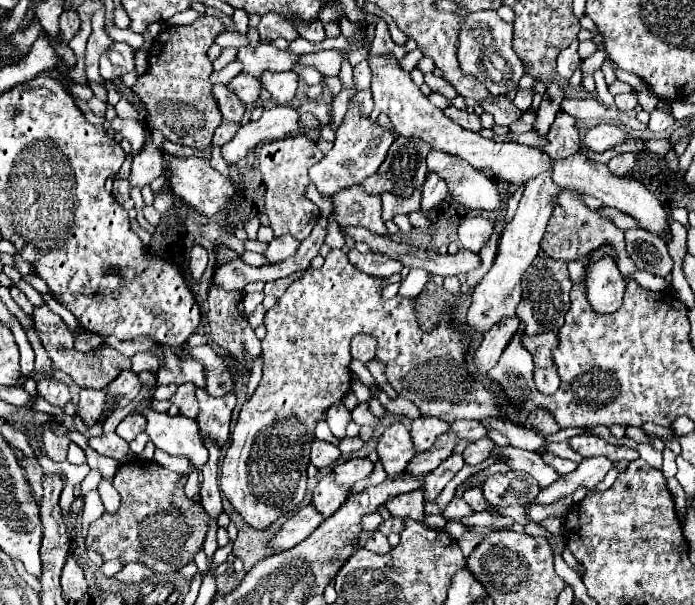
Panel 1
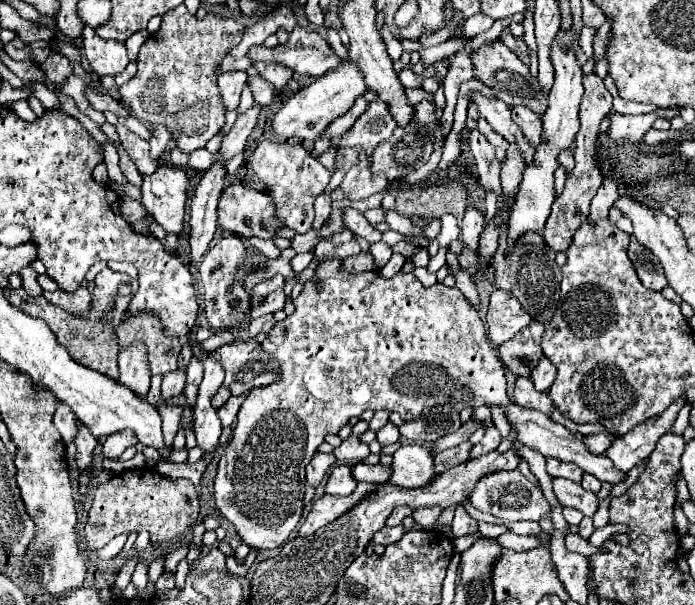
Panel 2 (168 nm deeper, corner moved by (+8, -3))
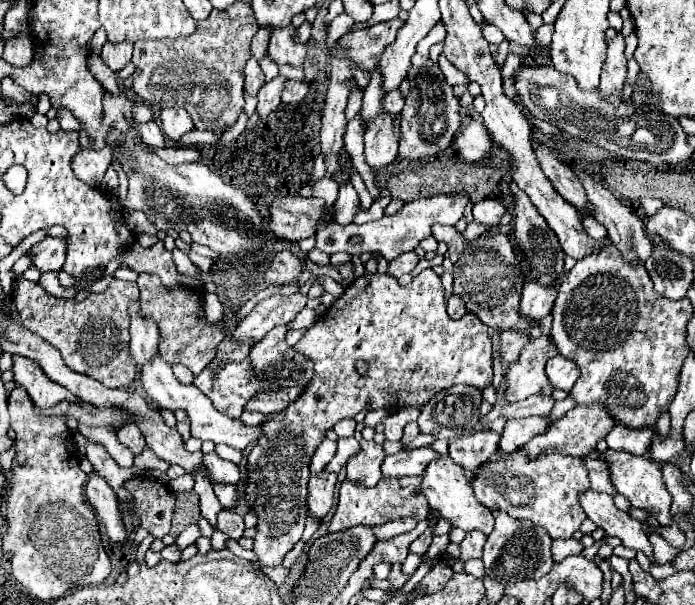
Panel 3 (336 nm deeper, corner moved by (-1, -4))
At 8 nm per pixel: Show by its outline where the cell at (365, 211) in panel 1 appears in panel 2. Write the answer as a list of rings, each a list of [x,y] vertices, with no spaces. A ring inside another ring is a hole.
[[[359,156],[359,164],[355,164],[355,168],[351,168],[351,172],[347,172],[341,190],[347,194],[349,200],[359,200],[359,198],[369,198],[371,194],[377,192],[385,192],[389,180],[387,176],[373,174],[369,168],[369,158],[367,156]]]

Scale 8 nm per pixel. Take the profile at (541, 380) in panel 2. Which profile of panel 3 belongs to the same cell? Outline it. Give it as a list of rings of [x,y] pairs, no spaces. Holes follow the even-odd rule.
[[[554,355],[546,363],[546,375],[548,375],[552,387],[562,389],[562,391],[568,393],[572,389],[572,385],[576,383],[580,371],[576,369],[576,365],[572,361],[568,361],[560,355]]]

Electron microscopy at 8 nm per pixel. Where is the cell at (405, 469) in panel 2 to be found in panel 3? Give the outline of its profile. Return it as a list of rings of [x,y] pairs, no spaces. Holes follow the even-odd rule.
[[[440,455],[438,459],[428,463],[428,467],[424,469],[424,475],[422,475],[422,491],[424,491],[430,507],[436,509],[440,513],[440,517],[452,521],[454,527],[460,527],[464,531],[478,529],[486,535],[490,535],[490,531],[494,529],[492,511],[484,509],[484,505],[480,505],[476,501],[476,497],[472,493],[472,485],[466,477],[466,471],[460,469],[454,461],[450,461],[448,455]]]

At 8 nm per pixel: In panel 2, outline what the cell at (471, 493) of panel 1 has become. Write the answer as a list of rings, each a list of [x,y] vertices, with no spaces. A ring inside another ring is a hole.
[[[457,508],[457,512],[455,512],[455,518],[453,518],[453,524],[451,524],[451,528],[453,528],[453,536],[467,536],[467,534],[473,534],[473,532],[477,532],[477,520],[475,518],[471,518],[467,512],[465,512],[465,508]]]

